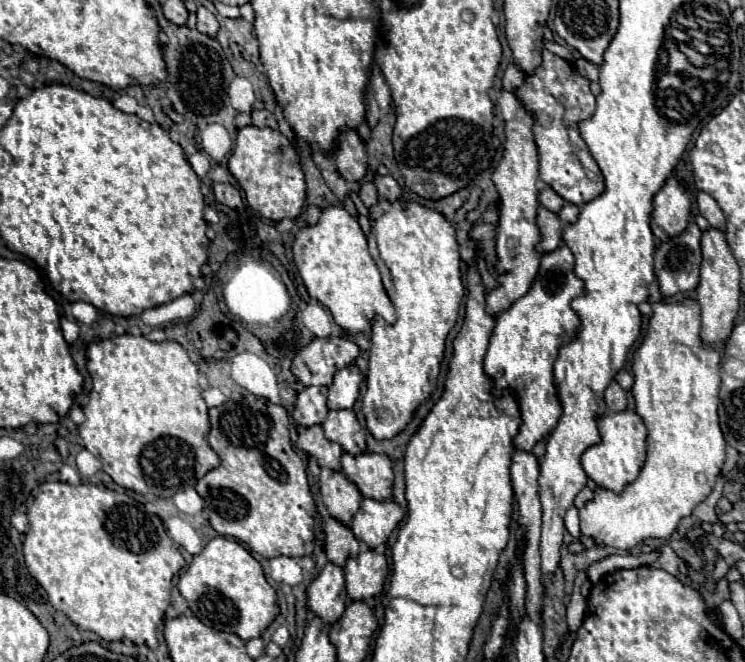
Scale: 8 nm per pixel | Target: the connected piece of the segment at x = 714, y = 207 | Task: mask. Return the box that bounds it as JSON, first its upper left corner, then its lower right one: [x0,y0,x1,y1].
[698,192,726,230]

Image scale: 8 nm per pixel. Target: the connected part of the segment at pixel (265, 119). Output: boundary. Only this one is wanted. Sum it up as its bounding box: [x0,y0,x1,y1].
[252,110,278,130]

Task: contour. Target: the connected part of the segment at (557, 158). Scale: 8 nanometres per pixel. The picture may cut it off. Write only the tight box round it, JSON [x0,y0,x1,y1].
[516,50,604,206]

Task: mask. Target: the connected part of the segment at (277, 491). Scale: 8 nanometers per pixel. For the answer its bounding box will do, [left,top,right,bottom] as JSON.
[196,394,316,556]

